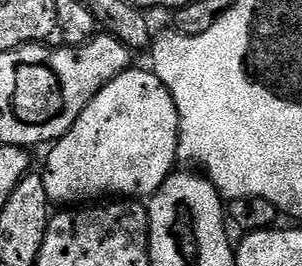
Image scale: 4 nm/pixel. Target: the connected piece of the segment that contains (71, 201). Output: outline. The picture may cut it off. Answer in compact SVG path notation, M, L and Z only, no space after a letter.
M152 70L121 72L88 102L76 122L49 149L46 169L41 173L48 198L58 206L78 206L99 198L150 198L175 171L178 160L178 111L172 94Z

